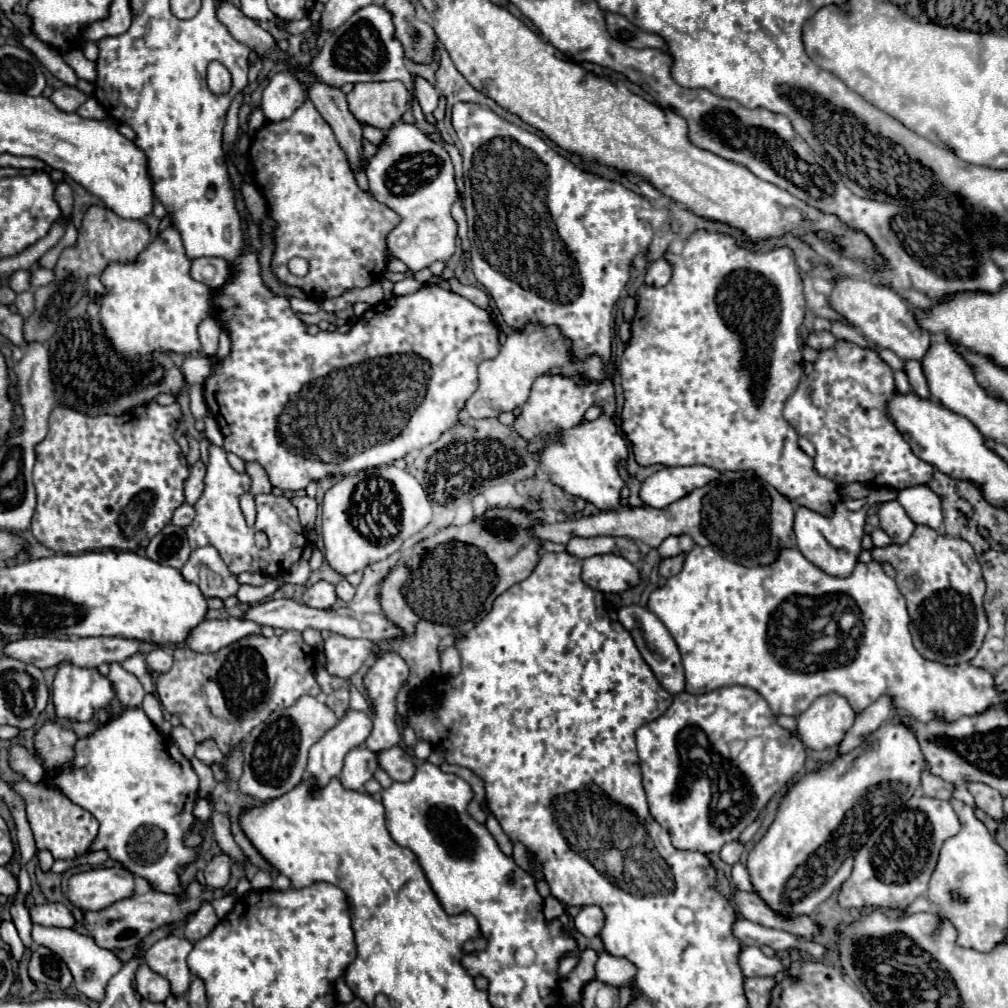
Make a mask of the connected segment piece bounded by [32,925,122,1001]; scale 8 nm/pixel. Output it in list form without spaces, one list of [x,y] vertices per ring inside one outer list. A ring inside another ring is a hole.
[[[34,925],[32,927],[32,939],[36,945],[48,947],[50,951],[54,951],[60,959],[64,959],[64,963],[68,965],[68,969],[72,971],[74,977],[74,987],[86,995],[92,1001],[102,1001],[104,991],[106,991],[106,983],[110,981],[112,975],[116,975],[122,967],[122,961],[116,957],[116,953],[108,951],[108,949],[100,949],[92,937],[76,933],[74,929],[62,929],[62,927],[42,927],[42,925]]]

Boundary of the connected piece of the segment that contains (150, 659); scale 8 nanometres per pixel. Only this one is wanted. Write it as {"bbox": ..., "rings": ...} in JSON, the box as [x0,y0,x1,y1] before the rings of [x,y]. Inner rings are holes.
{"bbox":[146,649,172,673],"rings":[[[154,649],[146,655],[146,663],[152,671],[166,673],[172,667],[172,651],[170,649]]]}

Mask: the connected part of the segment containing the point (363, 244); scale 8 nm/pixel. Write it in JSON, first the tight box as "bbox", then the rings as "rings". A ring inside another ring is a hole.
{"bbox":[248,101,400,299],"rings":[[[306,101],[294,111],[292,117],[284,121],[266,121],[252,137],[248,161],[252,183],[256,183],[266,201],[268,215],[276,223],[272,231],[276,251],[270,267],[282,285],[298,287],[306,295],[316,295],[316,299],[332,299],[344,295],[350,289],[368,287],[382,279],[380,275],[384,275],[388,265],[386,237],[400,223],[400,215],[392,209],[388,211],[388,207],[376,201],[370,191],[362,191],[358,187],[346,153],[338,145],[332,127],[322,119],[312,101]],[[290,257],[308,259],[310,271],[306,277],[296,277],[288,271],[286,263]]]}

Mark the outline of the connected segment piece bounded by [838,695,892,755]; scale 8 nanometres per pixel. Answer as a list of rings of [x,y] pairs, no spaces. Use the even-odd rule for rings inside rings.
[[[882,695],[878,701],[874,701],[870,707],[866,707],[862,713],[858,713],[852,729],[846,733],[844,741],[838,747],[838,753],[848,753],[864,743],[864,739],[876,731],[882,723],[890,719],[890,709],[892,709],[892,697]]]

